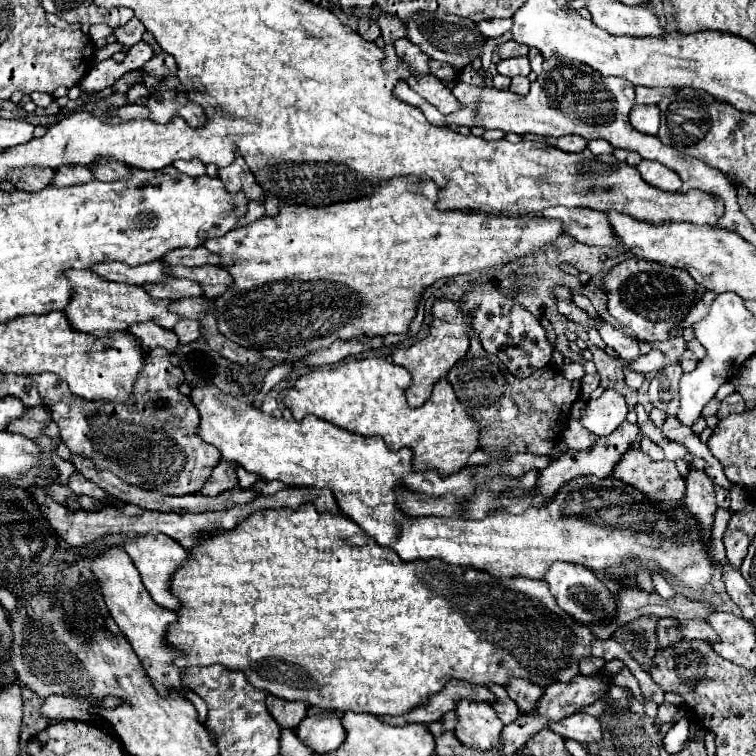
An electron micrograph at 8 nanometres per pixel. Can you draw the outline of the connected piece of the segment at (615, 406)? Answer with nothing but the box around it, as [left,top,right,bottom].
[579,390,627,436]

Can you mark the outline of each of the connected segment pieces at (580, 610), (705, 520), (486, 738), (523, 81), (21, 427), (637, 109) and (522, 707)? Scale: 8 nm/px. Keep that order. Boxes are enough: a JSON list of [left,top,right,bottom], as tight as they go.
[[543,562,615,624],[685,470,717,538],[453,700,503,750],[509,76,529,96],[7,410,51,440],[629,104,659,136],[505,678,545,712]]

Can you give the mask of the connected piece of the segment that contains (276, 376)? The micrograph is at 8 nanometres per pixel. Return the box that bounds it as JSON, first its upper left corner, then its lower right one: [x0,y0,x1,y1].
[253,362,293,408]

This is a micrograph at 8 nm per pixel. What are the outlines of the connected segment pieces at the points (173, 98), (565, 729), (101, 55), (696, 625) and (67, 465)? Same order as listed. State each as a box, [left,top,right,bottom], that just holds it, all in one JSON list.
[[147,90,187,122],[549,714,601,744],[96,42,129,62],[681,620,717,642],[52,452,76,486]]

